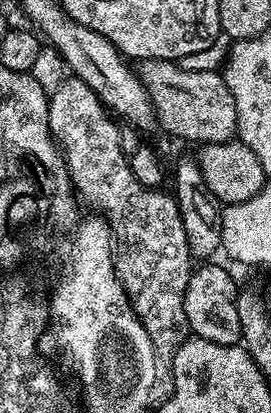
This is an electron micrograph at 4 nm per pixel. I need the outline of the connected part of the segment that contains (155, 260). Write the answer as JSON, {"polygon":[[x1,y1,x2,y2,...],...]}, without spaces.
{"polygon":[[69,75,49,97,49,130,69,172,76,196,82,202,94,205,96,212,109,222,109,231,115,242,115,264,117,277,125,294,129,296,129,304,137,312,147,335,151,335,151,343,159,355,172,355,190,336,191,330,187,323,187,311,183,307,183,299,187,291,191,272,191,254,187,243,187,233,183,231,183,221,179,215,176,196,168,192,161,193,160,188,146,189,129,166,127,149,121,146,122,126,111,116,103,102,78,77]]}

